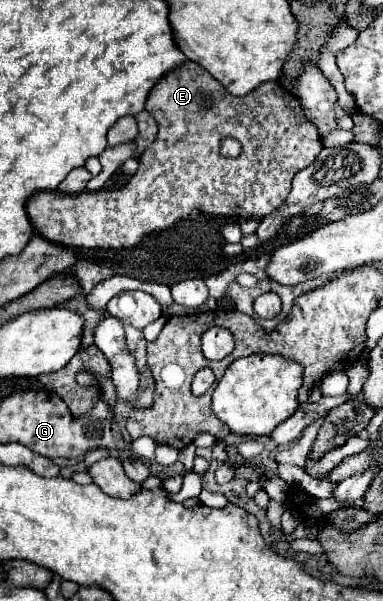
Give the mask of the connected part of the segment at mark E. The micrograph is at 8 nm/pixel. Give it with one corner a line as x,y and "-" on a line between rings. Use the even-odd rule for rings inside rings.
191,60
171,74
165,74
159,84
155,84
155,88
149,92
145,110
155,118
159,132
149,148
141,154
139,170
131,182
119,190
79,192
73,196
41,190
27,200
29,220
45,238
69,248
129,250
135,248
145,236
187,220
195,208
211,216
263,220
285,202
293,176
307,168
323,148
321,136
317,128
307,122
299,98
281,82
265,82
249,96
239,98
229,94
203,66
-
225,138
235,138
241,142
243,150
237,158
227,158
221,154
221,142

